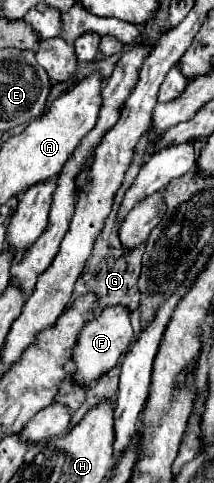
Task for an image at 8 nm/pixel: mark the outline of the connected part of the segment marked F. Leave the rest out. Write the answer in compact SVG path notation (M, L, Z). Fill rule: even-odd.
M106 307L106 311L102 311L98 317L90 319L84 325L84 331L80 331L76 351L72 351L72 361L76 365L76 371L74 371L76 383L90 385L92 381L96 381L104 373L108 373L118 363L118 357L122 353L126 353L126 349L134 343L134 339L136 339L136 335L130 325L130 313L128 313L128 309L124 311L124 307Z

